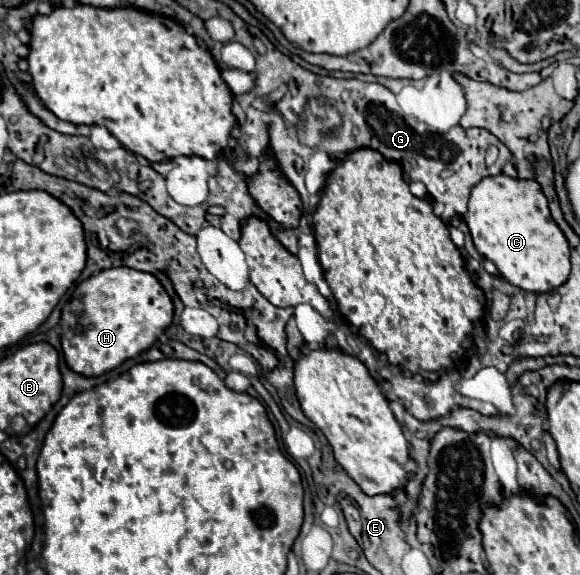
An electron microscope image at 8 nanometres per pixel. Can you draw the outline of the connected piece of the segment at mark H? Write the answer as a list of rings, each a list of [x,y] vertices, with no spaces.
[[[127,266],[101,270],[99,274],[93,274],[91,278],[83,280],[75,288],[73,300],[69,300],[61,310],[61,346],[65,362],[77,374],[101,376],[121,366],[125,360],[135,358],[141,352],[149,350],[157,340],[157,336],[171,324],[171,320],[173,320],[173,302],[153,274],[133,270]]]

